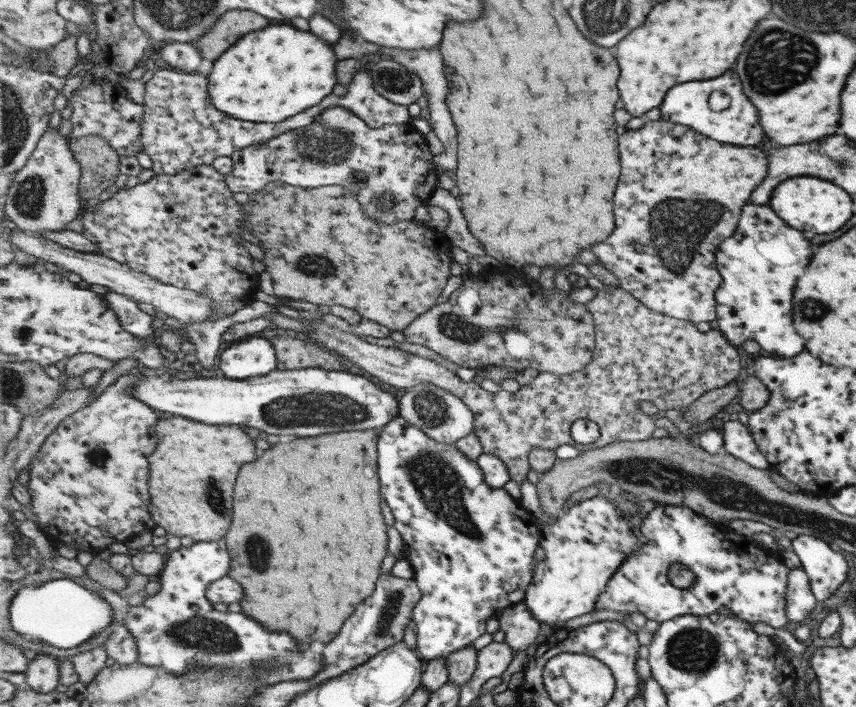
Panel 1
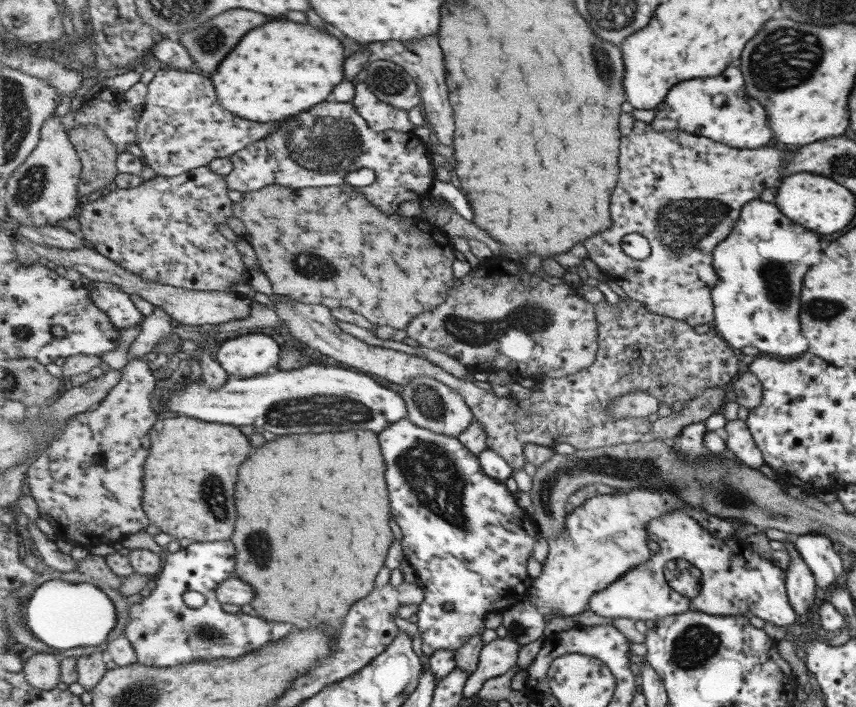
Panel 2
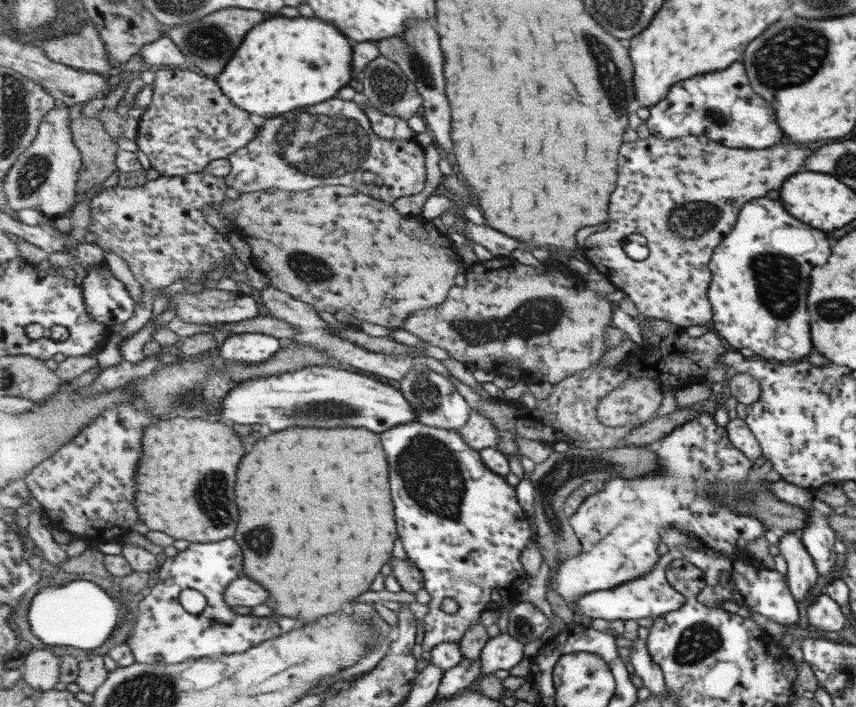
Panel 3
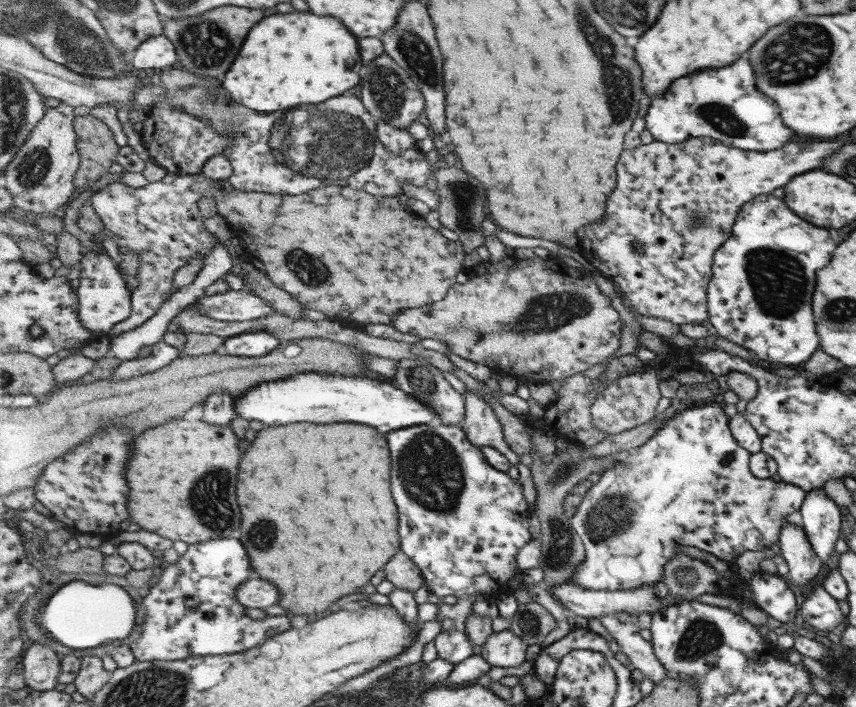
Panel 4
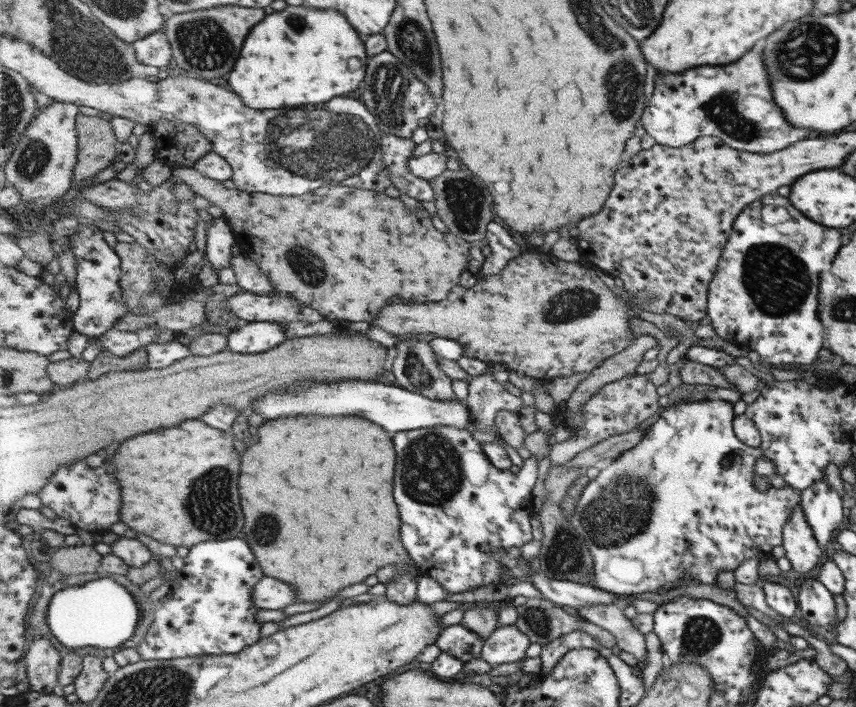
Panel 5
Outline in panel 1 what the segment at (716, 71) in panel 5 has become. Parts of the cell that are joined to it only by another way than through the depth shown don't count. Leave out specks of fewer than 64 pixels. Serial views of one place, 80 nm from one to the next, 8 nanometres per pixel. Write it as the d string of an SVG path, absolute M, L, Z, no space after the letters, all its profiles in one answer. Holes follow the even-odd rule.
M729 69L724 75L711 80L694 80L678 84L669 90L661 106L661 118L682 124L728 145L739 147L764 146L766 139L761 124L758 123L758 110L744 91L744 84L736 70ZM713 92L724 92L731 98L729 107L715 112L709 108L709 96Z

